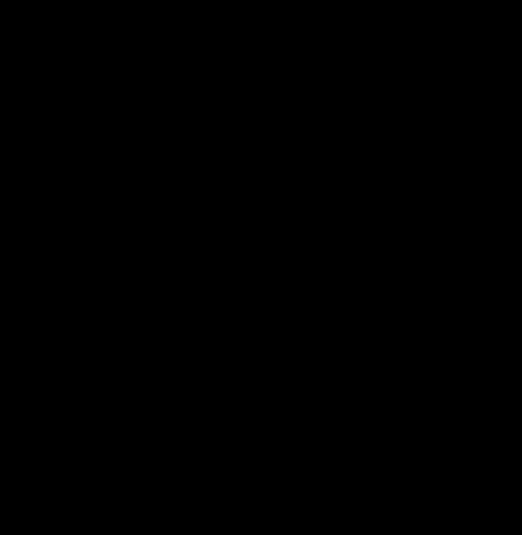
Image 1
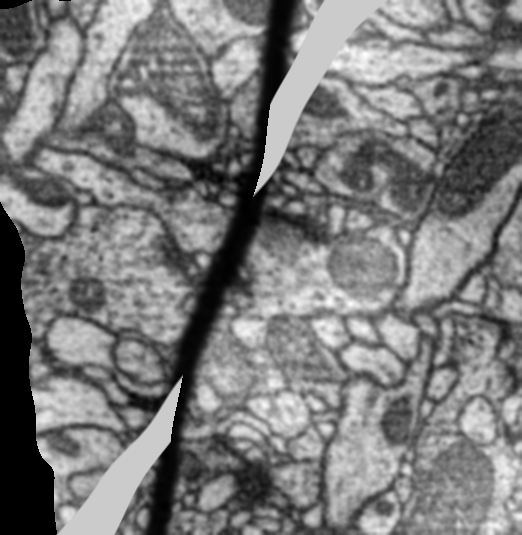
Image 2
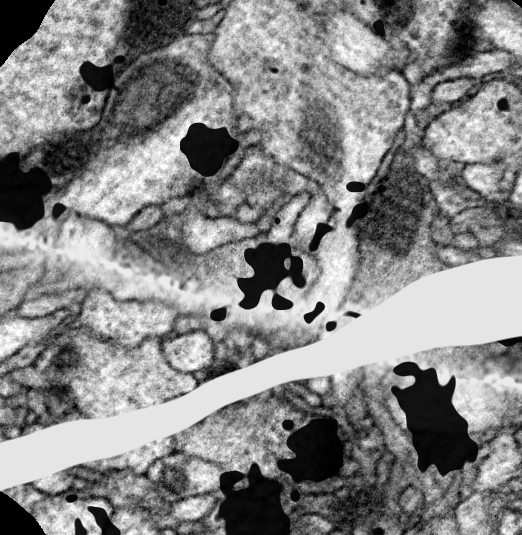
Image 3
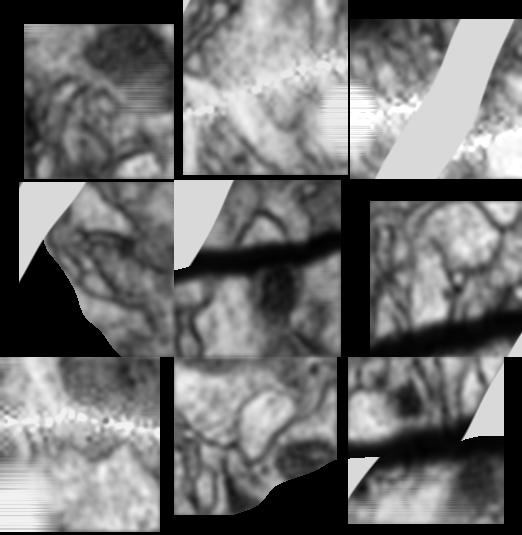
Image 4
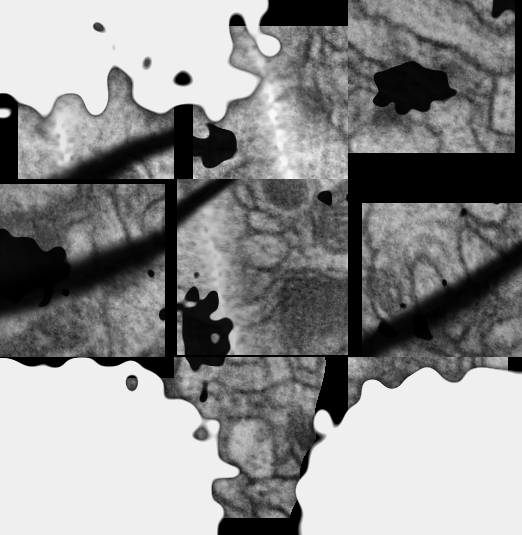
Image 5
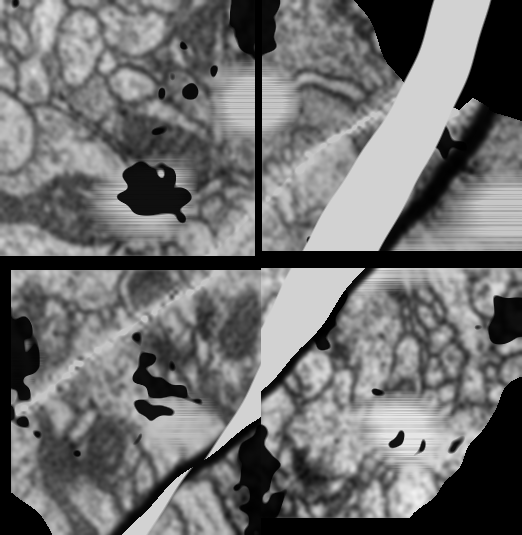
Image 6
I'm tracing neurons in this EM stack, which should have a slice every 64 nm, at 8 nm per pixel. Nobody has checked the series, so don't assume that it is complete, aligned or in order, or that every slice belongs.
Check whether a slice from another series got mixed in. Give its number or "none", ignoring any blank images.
2

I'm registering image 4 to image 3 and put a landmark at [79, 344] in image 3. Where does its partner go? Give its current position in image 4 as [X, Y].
[420, 420]

